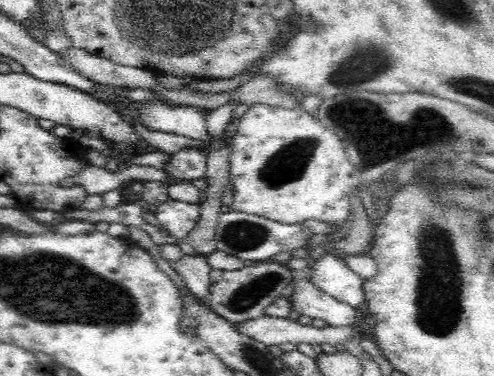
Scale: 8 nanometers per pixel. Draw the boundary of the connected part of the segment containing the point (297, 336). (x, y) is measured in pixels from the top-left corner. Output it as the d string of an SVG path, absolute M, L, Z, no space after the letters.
M266 315L260 319L236 324L236 330L266 346L280 346L285 343L296 345L305 343L313 346L322 343L332 346L345 345L348 341L352 341L356 335L351 326L327 326L323 329L317 329L311 325L300 325L298 321Z

